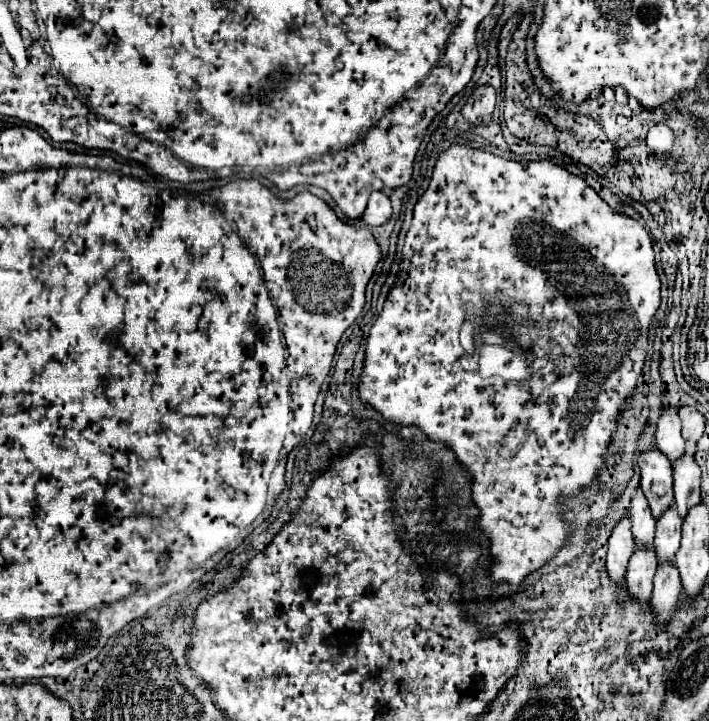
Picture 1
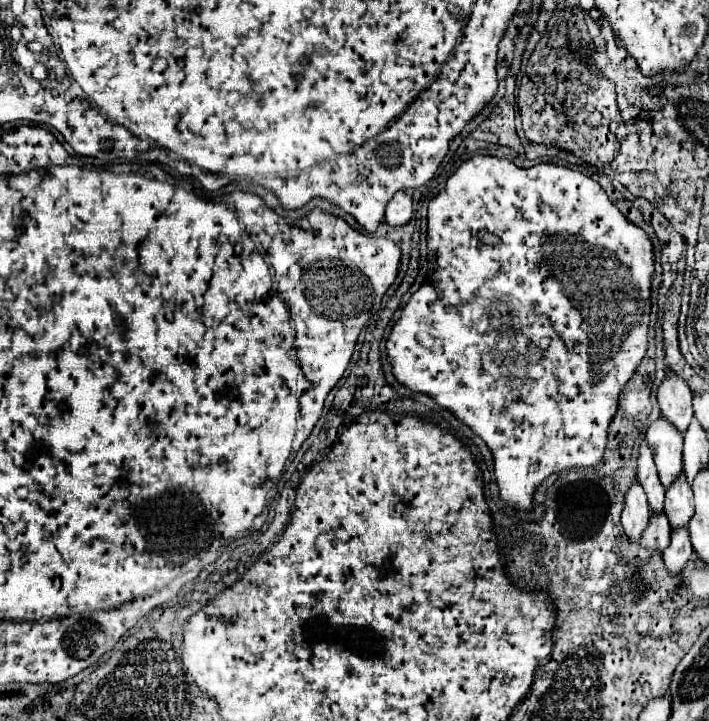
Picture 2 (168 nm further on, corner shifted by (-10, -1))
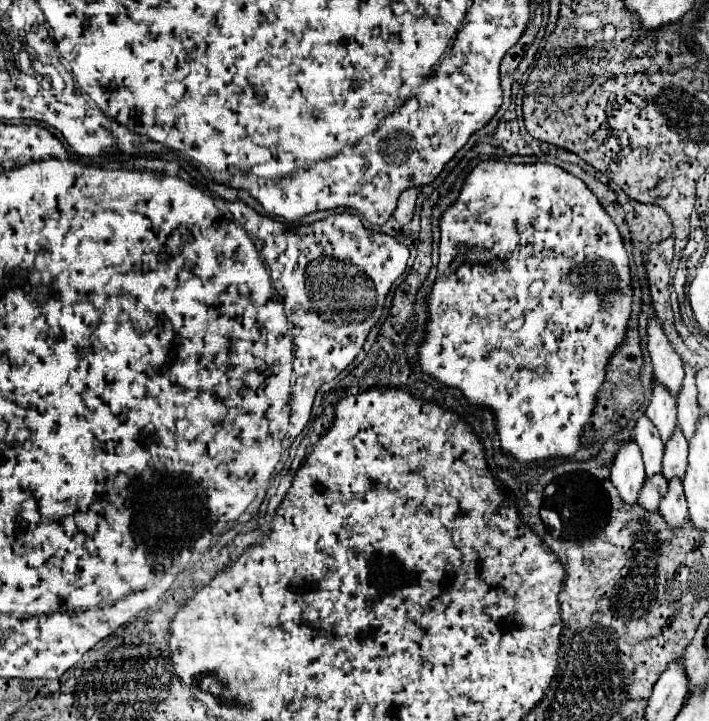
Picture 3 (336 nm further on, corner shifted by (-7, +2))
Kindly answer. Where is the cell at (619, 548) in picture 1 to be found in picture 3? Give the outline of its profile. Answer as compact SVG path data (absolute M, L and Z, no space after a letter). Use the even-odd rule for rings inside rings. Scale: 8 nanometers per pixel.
M628 439L618 447L614 463L610 465L610 481L620 491L620 497L628 505L632 505L638 501L638 493L642 489L644 479L646 475L644 475L640 447L636 447L636 441Z

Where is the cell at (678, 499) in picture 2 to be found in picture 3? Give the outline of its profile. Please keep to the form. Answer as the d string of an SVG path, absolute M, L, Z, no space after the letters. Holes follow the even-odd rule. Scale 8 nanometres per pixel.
M676 427L676 431L672 433L672 437L668 439L666 447L664 447L664 457L662 457L662 475L666 479L672 477L684 477L686 473L686 457L688 457L688 441L684 439L684 433L680 431L680 427Z

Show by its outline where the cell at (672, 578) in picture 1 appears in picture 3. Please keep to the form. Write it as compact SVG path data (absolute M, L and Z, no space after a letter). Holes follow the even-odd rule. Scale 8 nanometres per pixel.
M680 479L668 481L668 491L660 499L660 513L670 527L680 527L688 517L686 497L684 497Z

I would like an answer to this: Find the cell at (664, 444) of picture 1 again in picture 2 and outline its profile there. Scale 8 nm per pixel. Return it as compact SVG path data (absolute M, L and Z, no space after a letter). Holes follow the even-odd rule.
M669 374L657 392L657 402L663 418L667 418L667 422L671 422L681 434L687 432L687 426L693 418L691 398L693 394L689 386L675 374Z

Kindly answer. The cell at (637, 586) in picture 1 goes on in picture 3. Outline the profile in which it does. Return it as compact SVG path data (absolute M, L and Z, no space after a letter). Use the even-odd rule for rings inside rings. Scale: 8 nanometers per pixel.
M654 475L652 479L644 479L644 487L638 499L640 505L648 507L648 511L656 511L660 495L664 495L666 489L668 489L668 481L664 479L664 475Z

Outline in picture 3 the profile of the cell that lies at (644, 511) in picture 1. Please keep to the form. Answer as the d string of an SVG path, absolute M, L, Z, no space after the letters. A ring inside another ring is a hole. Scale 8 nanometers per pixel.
M642 413L636 421L634 427L634 441L640 445L644 465L646 465L646 475L654 475L662 471L662 453L664 453L664 443L660 439L660 433L656 431L654 423Z

